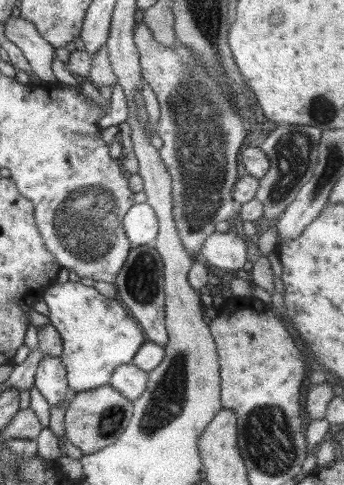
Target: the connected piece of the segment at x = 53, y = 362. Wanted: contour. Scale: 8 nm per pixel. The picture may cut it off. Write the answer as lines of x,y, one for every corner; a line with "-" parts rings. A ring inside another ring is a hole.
46,355
40,359
36,369
35,386
50,406
65,400
68,389
66,367
60,357

